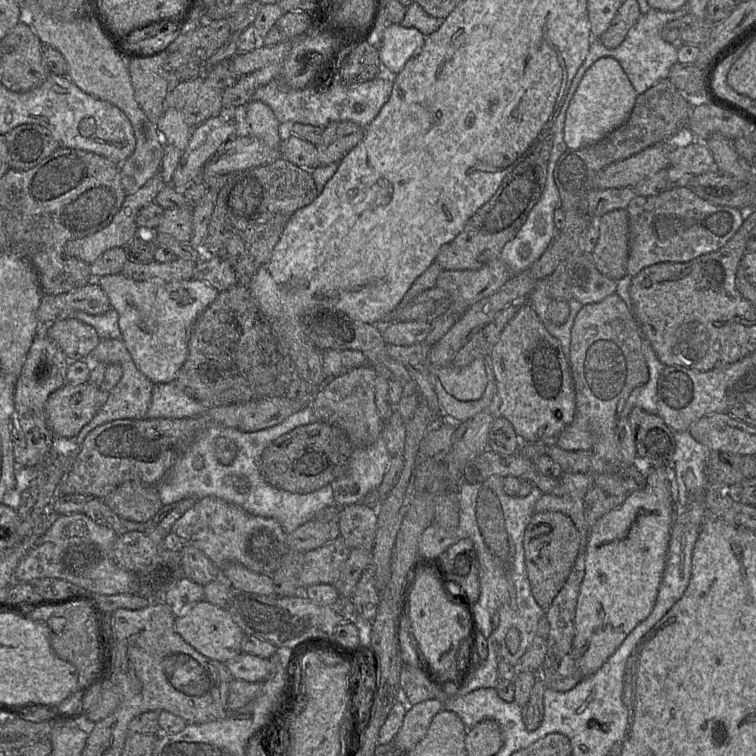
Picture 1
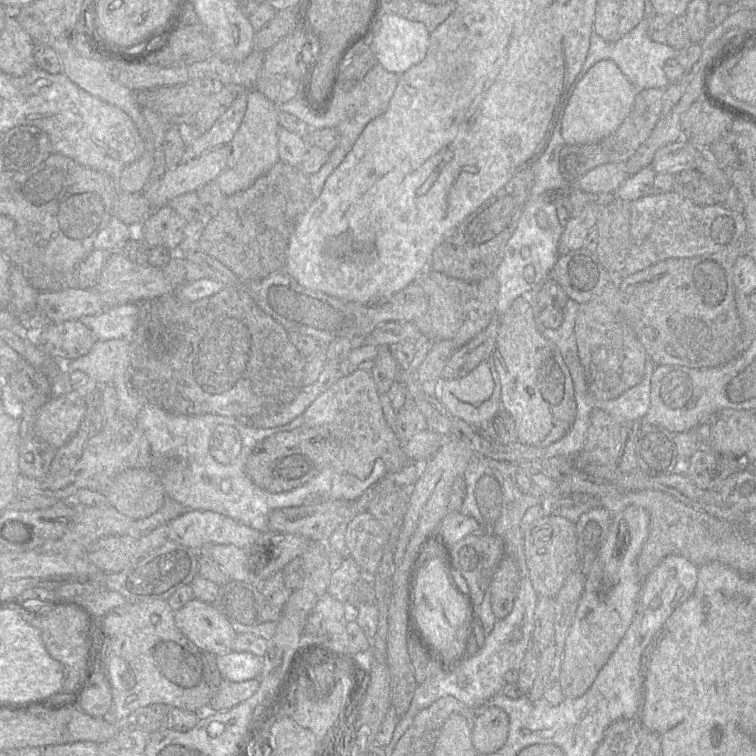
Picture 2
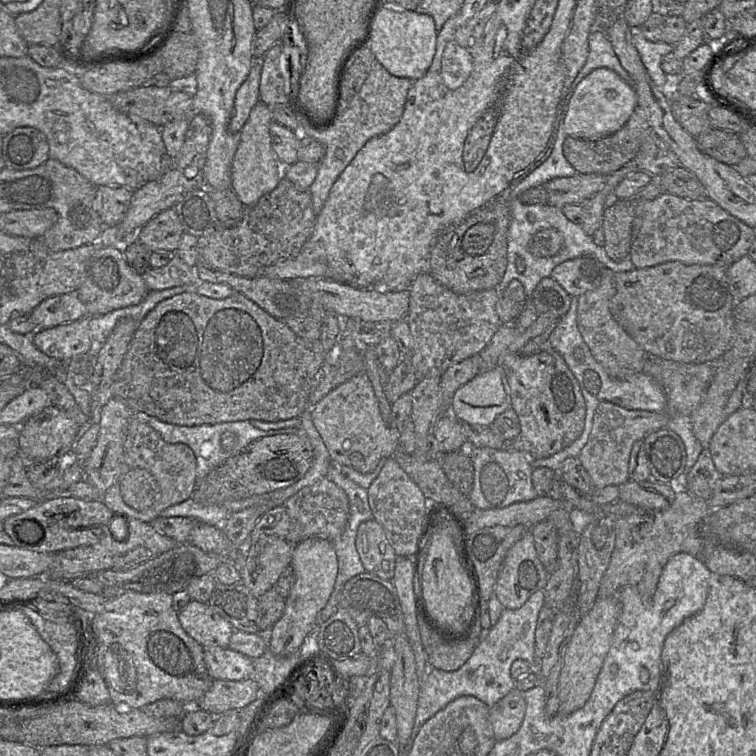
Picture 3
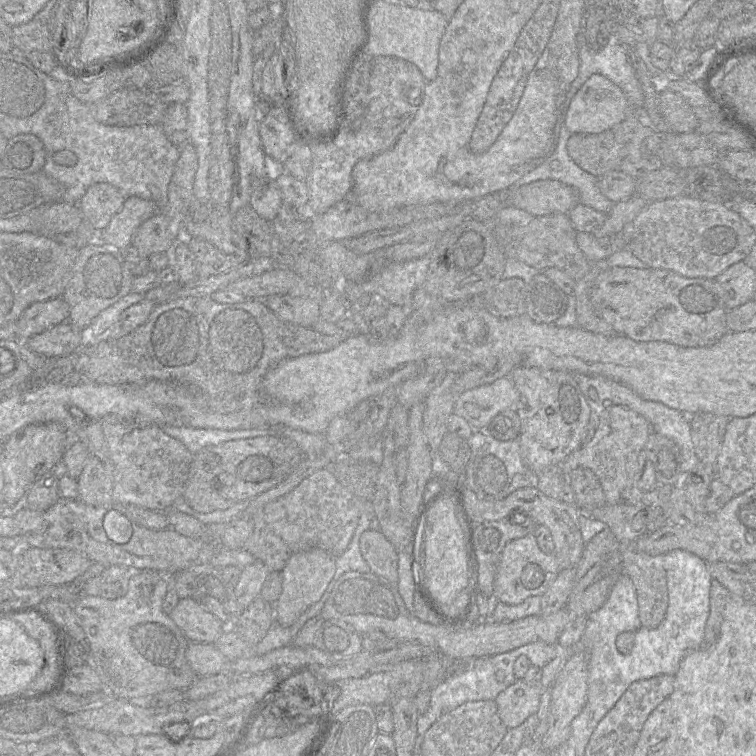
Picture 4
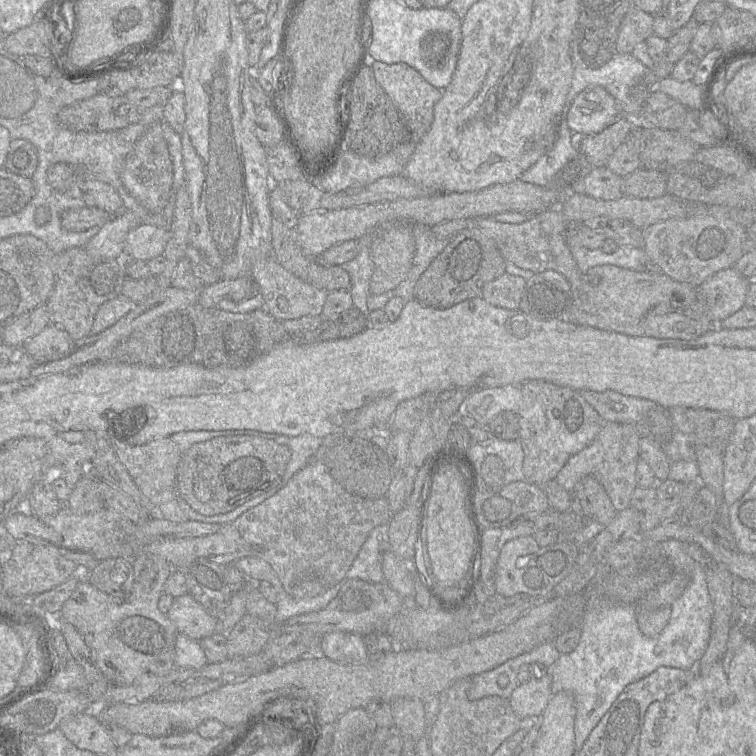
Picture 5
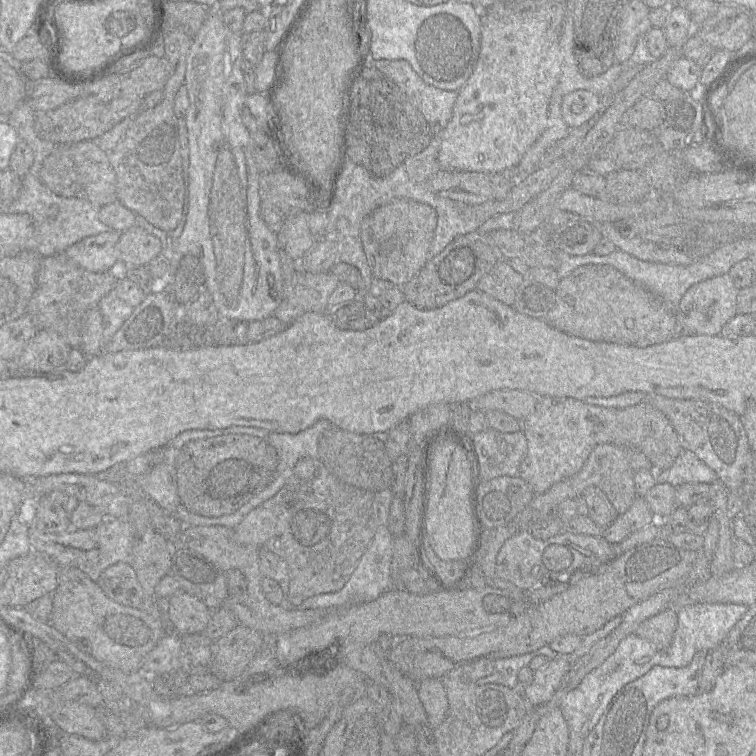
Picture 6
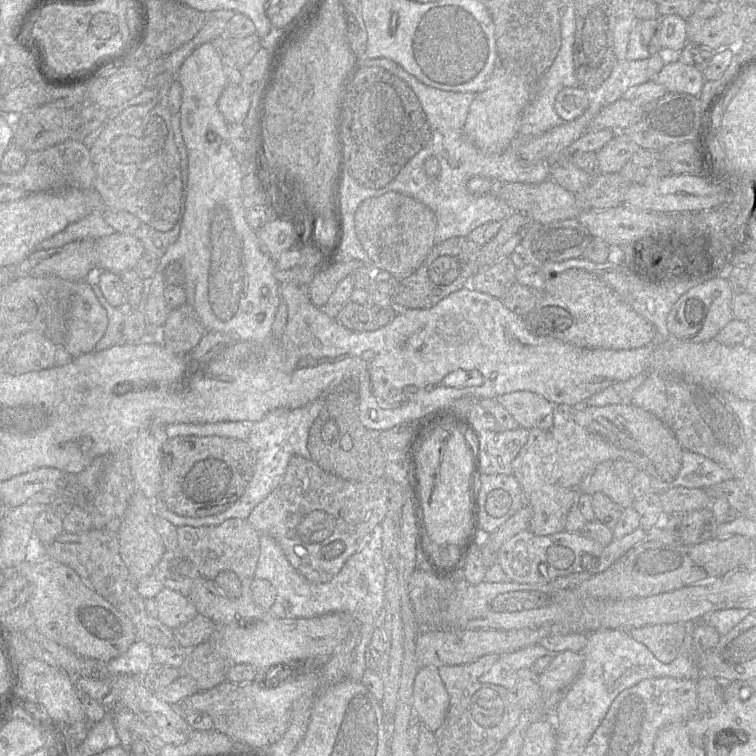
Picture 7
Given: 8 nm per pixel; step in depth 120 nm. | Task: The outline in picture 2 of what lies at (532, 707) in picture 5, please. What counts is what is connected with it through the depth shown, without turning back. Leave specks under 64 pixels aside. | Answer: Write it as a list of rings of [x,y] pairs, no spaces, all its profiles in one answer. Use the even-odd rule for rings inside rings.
[[[496,706],[476,709],[476,717],[472,721],[472,744],[477,754],[497,752],[505,744],[508,731],[509,717],[503,709]]]

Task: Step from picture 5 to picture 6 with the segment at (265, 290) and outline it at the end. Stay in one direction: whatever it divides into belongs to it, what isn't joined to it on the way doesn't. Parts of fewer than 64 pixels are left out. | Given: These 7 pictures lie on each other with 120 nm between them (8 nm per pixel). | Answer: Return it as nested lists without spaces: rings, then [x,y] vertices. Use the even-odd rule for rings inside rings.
[[[298,266],[298,270],[291,279],[283,280],[282,299],[273,316],[289,325],[306,312],[327,312],[328,299],[339,283],[337,277],[329,271],[309,273]]]

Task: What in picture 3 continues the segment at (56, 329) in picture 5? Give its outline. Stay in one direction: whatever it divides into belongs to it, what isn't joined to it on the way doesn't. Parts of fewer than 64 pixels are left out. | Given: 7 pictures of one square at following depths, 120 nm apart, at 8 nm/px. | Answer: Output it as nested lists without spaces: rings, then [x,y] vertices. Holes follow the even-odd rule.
[[[88,318],[53,328],[39,330],[32,335],[36,347],[49,357],[62,362],[87,353],[92,346]]]

